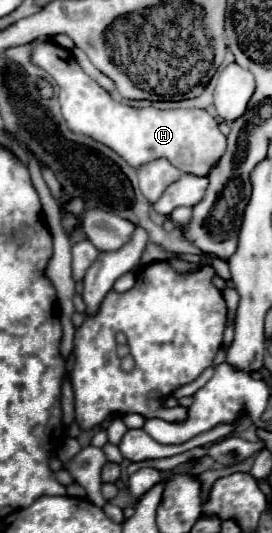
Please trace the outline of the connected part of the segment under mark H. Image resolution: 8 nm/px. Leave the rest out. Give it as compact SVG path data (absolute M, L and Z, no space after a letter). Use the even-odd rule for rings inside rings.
M36 40L32 60L60 86L58 100L70 130L90 136L96 142L112 148L136 170L140 164L148 164L148 160L166 158L184 174L206 176L224 154L226 136L218 130L218 122L206 110L158 110L152 106L130 108L122 102L116 102L104 88L100 88L90 76L82 72L70 50L64 50L48 40Z

